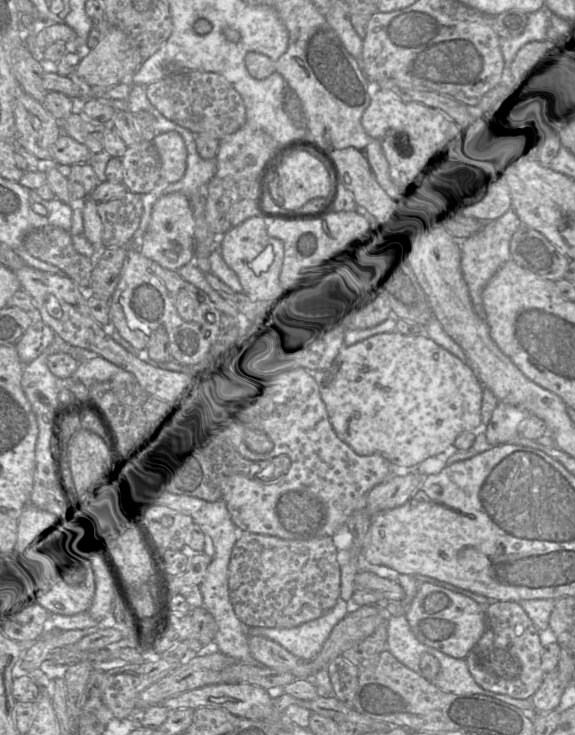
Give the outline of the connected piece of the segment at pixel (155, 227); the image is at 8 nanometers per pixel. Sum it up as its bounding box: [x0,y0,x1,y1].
[140,192,196,271]

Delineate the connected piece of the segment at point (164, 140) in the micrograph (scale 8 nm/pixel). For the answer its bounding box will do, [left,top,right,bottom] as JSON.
[153,131,187,183]

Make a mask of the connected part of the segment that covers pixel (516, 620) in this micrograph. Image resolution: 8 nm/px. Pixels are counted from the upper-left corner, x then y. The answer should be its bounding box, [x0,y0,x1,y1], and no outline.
[465,601,545,699]

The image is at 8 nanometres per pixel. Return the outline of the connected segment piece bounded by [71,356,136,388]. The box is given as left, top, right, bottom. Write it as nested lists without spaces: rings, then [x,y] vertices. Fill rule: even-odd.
[[[100,356],[80,362],[71,379],[73,381],[80,381],[87,388],[93,383],[107,382],[110,380],[117,382],[131,382],[136,380],[134,375]]]

